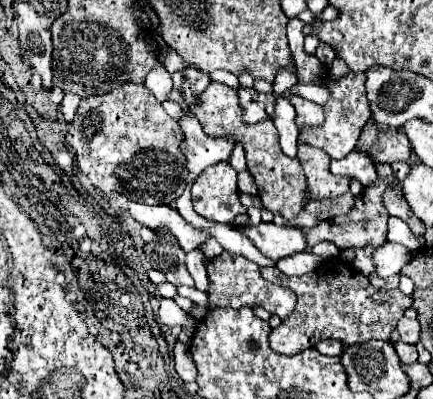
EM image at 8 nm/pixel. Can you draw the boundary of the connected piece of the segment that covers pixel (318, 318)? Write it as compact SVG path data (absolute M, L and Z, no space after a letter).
M339 261L325 263L317 271L301 277L287 277L277 267L263 267L261 275L267 281L275 281L283 287L289 285L289 289L297 295L295 311L289 315L289 319L281 321L281 325L269 333L271 349L281 355L295 355L323 339L337 339L343 345L365 343L371 339L389 341L389 335L397 327L397 321L413 303L413 299L409 295L403 295L399 289L375 289L365 275L355 271L355 267L343 265Z

